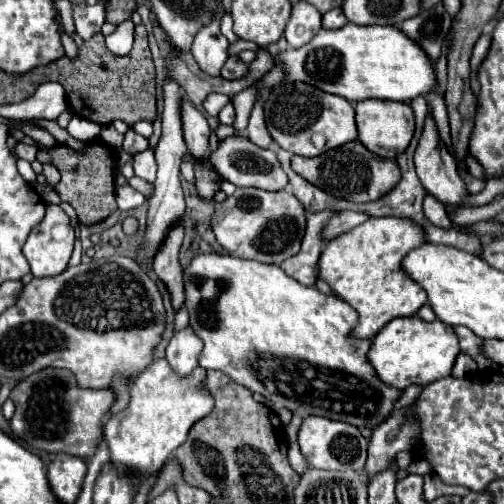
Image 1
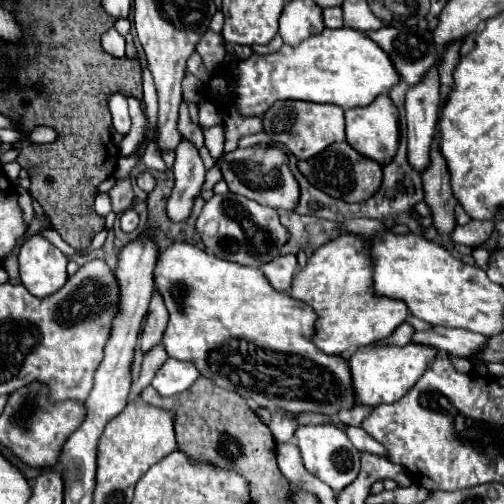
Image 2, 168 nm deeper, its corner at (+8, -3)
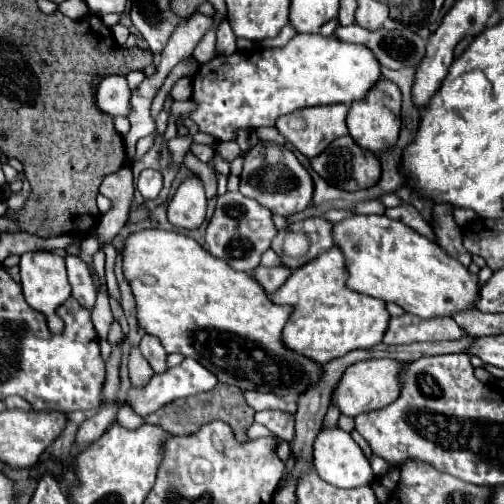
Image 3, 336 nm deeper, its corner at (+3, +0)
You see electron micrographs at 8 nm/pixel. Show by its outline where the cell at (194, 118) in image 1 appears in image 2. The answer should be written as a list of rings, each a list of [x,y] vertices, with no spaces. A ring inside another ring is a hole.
[[[182,139],[176,147],[176,163],[172,171],[176,185],[168,199],[168,217],[172,221],[182,221],[190,215],[192,201],[200,195],[200,187],[206,175],[206,167],[200,159],[200,153],[196,145],[188,139]]]

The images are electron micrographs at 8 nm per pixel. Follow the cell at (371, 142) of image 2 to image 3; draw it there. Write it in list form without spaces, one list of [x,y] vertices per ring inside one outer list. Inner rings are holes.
[[[381,78],[381,80],[377,80],[377,84],[373,84],[373,88],[367,92],[365,98],[355,100],[351,104],[351,110],[347,114],[347,128],[349,128],[349,134],[355,140],[355,144],[379,154],[385,148],[395,144],[395,140],[399,136],[399,126],[401,126],[399,114],[401,114],[401,90],[391,80]]]

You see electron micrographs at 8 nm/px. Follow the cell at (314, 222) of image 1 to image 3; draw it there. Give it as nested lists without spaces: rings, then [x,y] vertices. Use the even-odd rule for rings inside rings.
[[[257,266],[251,272],[251,276],[263,286],[263,290],[267,294],[277,292],[277,288],[281,288],[281,284],[285,284],[289,274],[291,274],[291,270],[285,268],[285,266],[275,266],[275,268],[261,268],[261,266]]]

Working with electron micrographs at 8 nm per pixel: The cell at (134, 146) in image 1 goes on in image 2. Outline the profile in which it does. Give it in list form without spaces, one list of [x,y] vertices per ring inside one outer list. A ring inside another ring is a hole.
[[[112,95],[110,101],[108,101],[108,107],[110,107],[110,113],[112,113],[112,123],[114,123],[114,129],[120,133],[120,135],[126,135],[128,129],[130,129],[130,115],[128,115],[128,105],[126,105],[126,97],[124,95]]]

